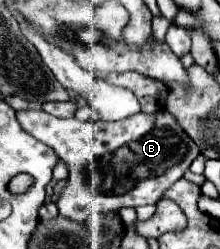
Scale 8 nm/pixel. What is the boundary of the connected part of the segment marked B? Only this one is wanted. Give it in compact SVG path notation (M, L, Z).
M21 110L17 112L17 120L23 124L23 130L27 130L37 140L43 140L47 146L51 146L57 156L65 162L69 176L67 184L59 194L59 200L55 202L61 216L67 216L77 222L85 222L89 216L89 210L97 204L99 212L105 210L117 210L121 206L143 206L143 204L155 204L163 196L163 192L179 178L183 178L185 170L189 170L191 162L201 154L201 148L179 128L179 122L175 122L175 116L171 116L167 110L145 114L139 112L135 116L129 116L125 120L117 122L81 122L77 118L61 120L47 116L43 110Z

